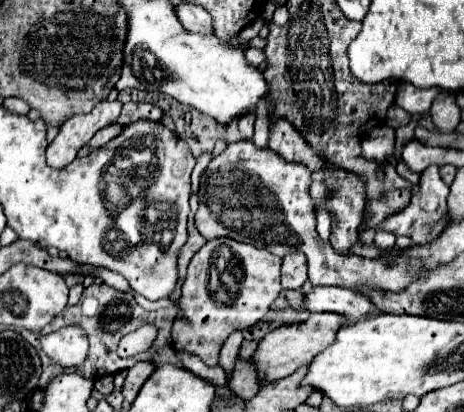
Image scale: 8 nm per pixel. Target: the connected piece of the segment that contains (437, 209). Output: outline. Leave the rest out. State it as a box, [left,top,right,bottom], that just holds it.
[359,166,448,244]

